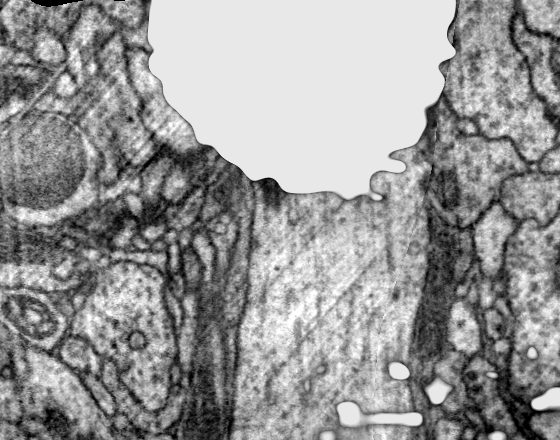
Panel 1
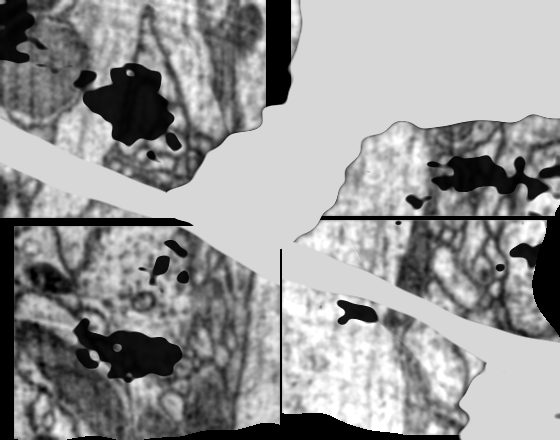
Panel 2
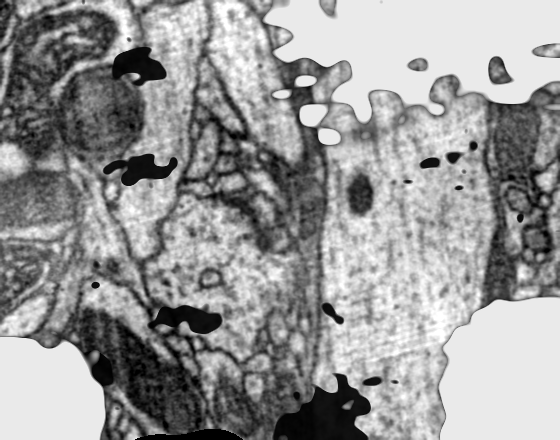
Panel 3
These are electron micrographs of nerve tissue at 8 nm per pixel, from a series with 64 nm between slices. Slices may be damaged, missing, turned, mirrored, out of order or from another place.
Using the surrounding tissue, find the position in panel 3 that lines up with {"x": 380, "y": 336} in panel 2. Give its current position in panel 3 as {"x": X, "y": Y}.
{"x": 457, "y": 318}

